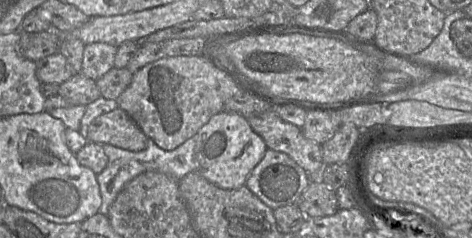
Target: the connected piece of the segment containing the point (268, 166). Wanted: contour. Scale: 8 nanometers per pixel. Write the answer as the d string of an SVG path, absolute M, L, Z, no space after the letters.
M267 148L245 185L271 209L296 204L310 183L306 171L287 154Z

